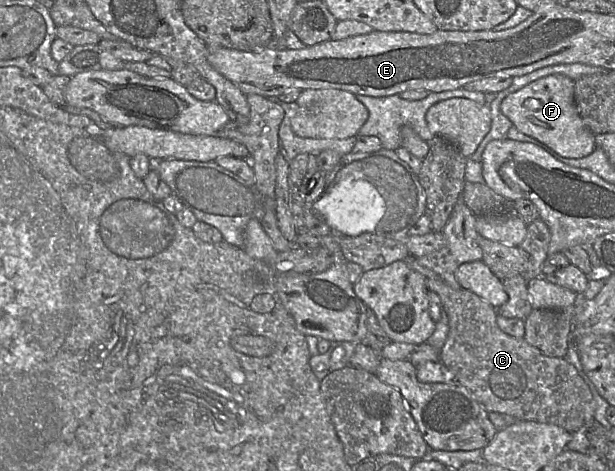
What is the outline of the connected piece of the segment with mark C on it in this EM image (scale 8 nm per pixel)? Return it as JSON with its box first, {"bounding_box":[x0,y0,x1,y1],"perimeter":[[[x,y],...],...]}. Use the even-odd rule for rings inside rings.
{"bounding_box":[403,255,596,433],"perimeter":[[[413,255],[403,259],[425,278],[428,290],[436,292],[448,316],[449,333],[440,351],[440,362],[455,375],[455,381],[466,387],[473,398],[488,412],[498,412],[517,420],[533,420],[555,424],[572,433],[594,419],[596,401],[576,368],[564,357],[549,357],[524,338],[503,332],[497,324],[497,309],[472,291],[448,285],[436,272],[418,263]]]}

